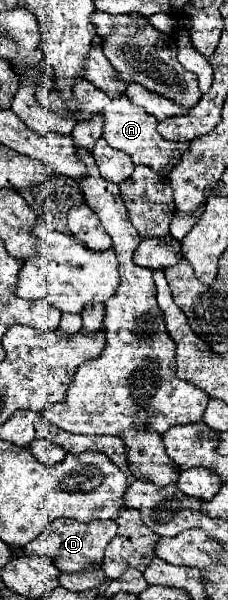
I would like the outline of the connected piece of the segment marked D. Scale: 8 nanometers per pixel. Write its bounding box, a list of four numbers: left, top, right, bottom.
[23,519,117,573]

